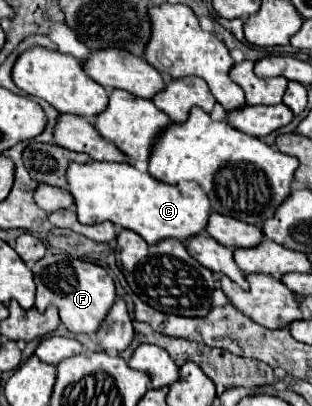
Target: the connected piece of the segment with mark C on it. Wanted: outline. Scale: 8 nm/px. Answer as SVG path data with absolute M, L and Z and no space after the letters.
M70 163L66 171L68 191L74 197L74 207L80 223L94 225L112 221L124 229L130 229L144 237L146 243L160 239L180 239L198 235L204 231L210 215L208 195L198 183L162 183L150 173L140 173L130 163Z

